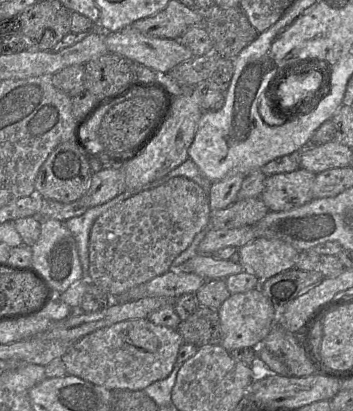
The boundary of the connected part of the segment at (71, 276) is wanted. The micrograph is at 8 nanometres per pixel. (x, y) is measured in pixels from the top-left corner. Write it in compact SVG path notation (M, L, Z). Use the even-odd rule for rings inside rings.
M40 219L40 229L37 241L31 245L31 266L41 274L54 294L62 293L82 279L76 241L65 223L56 219Z

